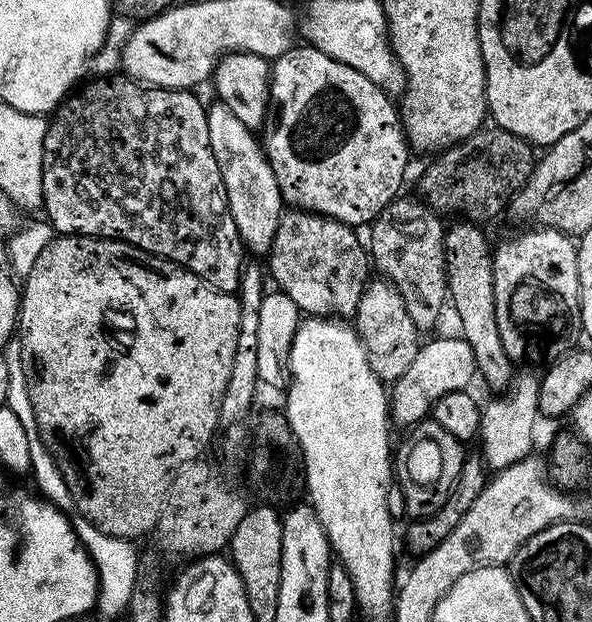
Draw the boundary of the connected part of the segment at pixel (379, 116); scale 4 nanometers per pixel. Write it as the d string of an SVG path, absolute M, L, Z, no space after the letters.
M310 45L302 46L292 46L291 50L274 60L271 67L269 102L267 104L265 122L261 128L261 148L264 155L267 156L267 161L273 173L277 177L277 185L280 187L284 204L301 211L325 215L329 219L336 219L341 223L347 223L350 227L359 229L362 228L362 223L364 225L374 223L375 218L396 199L400 194L399 186L402 185L403 178L407 175L407 151L409 152L409 144L407 134L403 132L401 111L396 104L395 107L391 104L391 99L387 96L390 94L373 81L369 81L369 77L365 77L365 73L361 73L357 69L353 69L325 53L321 53L316 47Z

